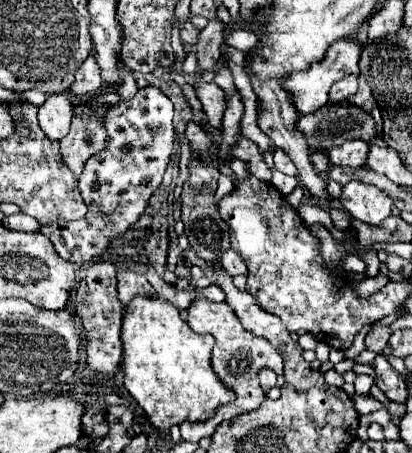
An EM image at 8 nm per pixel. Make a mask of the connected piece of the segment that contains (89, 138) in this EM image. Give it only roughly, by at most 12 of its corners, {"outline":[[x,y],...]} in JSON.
{"outline":[[87,98],[97,106],[95,116],[73,118],[61,138],[61,158],[79,178],[89,156],[105,144],[105,130],[97,116],[103,100]]}

